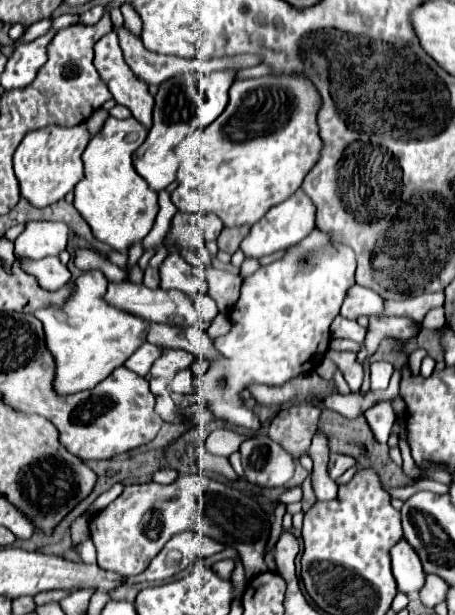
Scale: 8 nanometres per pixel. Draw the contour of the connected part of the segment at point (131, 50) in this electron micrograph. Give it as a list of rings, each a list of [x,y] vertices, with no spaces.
[[[125,25],[115,27],[115,33],[119,35],[125,63],[141,81],[149,85],[159,85],[175,75],[199,71],[199,67],[195,65],[195,59],[181,59],[181,57],[169,57],[169,55],[163,57],[147,51],[141,39],[137,35],[131,35],[131,31],[127,31]]]

